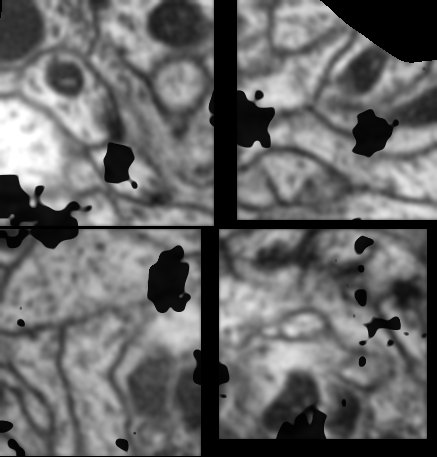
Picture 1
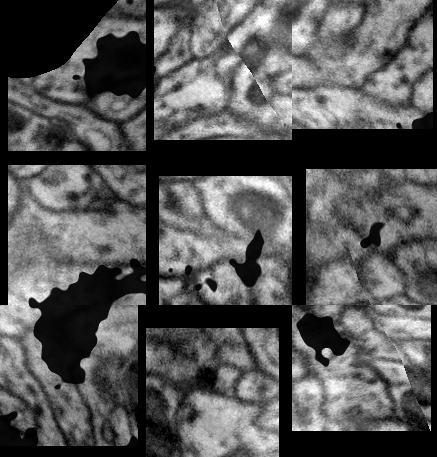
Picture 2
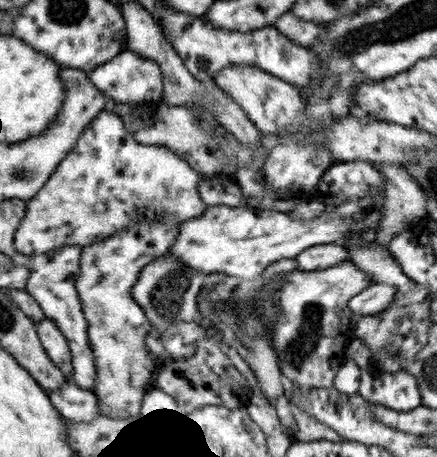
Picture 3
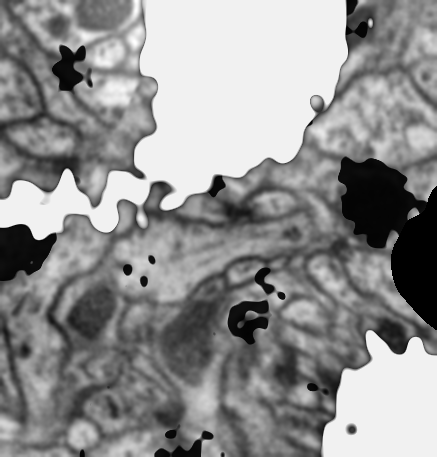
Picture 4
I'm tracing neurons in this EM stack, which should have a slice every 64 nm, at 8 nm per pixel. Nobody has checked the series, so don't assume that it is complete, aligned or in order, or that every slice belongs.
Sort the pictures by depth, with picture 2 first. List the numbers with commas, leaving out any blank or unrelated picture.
2, 1, 3, 4

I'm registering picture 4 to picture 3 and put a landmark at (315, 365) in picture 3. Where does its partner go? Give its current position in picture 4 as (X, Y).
(262, 379)

